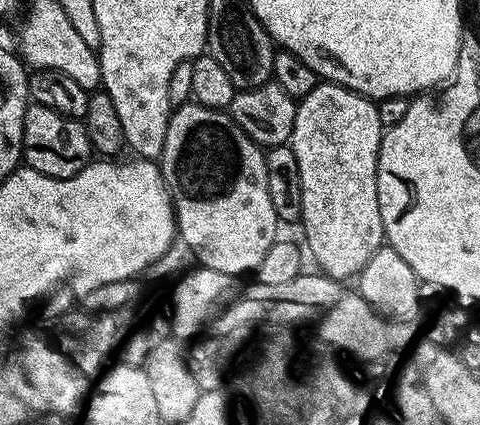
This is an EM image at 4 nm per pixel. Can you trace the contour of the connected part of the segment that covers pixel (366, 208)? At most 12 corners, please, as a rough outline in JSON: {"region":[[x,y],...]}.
{"region":[[297,101],[308,256],[333,280],[383,247],[378,105]]}

